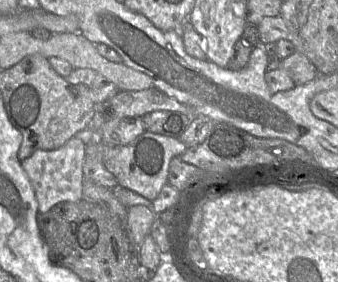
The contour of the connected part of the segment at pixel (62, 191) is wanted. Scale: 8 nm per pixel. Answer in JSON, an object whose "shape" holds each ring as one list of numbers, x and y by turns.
{"shape":[[76,136,55,150,36,150,21,161,38,204,38,212,45,213,61,202,76,202,83,198,83,162,86,145]]}

